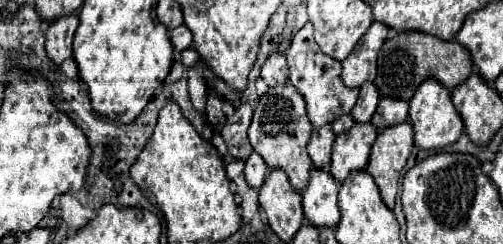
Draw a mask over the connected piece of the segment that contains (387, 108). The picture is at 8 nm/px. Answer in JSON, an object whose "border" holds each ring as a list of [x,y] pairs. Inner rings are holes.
{"border":[[[381,98],[379,108],[377,108],[377,118],[379,120],[371,120],[371,124],[375,124],[377,130],[383,130],[385,126],[393,126],[393,124],[401,124],[407,120],[407,110],[409,104],[397,98]]]}

